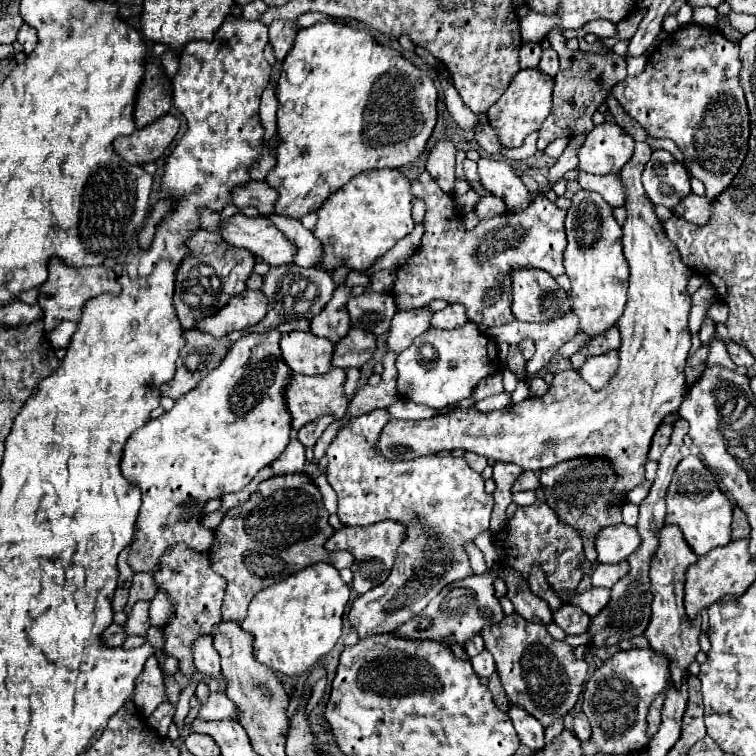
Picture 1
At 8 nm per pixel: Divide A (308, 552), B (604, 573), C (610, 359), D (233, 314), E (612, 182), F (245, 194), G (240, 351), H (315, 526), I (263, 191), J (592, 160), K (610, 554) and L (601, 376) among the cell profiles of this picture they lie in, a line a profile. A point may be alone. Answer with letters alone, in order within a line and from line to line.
A H
B
C L
D
E
F I
G
J
K

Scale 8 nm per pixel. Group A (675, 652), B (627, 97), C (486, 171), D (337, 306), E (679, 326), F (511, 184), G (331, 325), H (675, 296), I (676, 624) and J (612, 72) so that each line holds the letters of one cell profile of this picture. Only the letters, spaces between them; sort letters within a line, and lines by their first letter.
A I
B
C F
D G
E H
J

